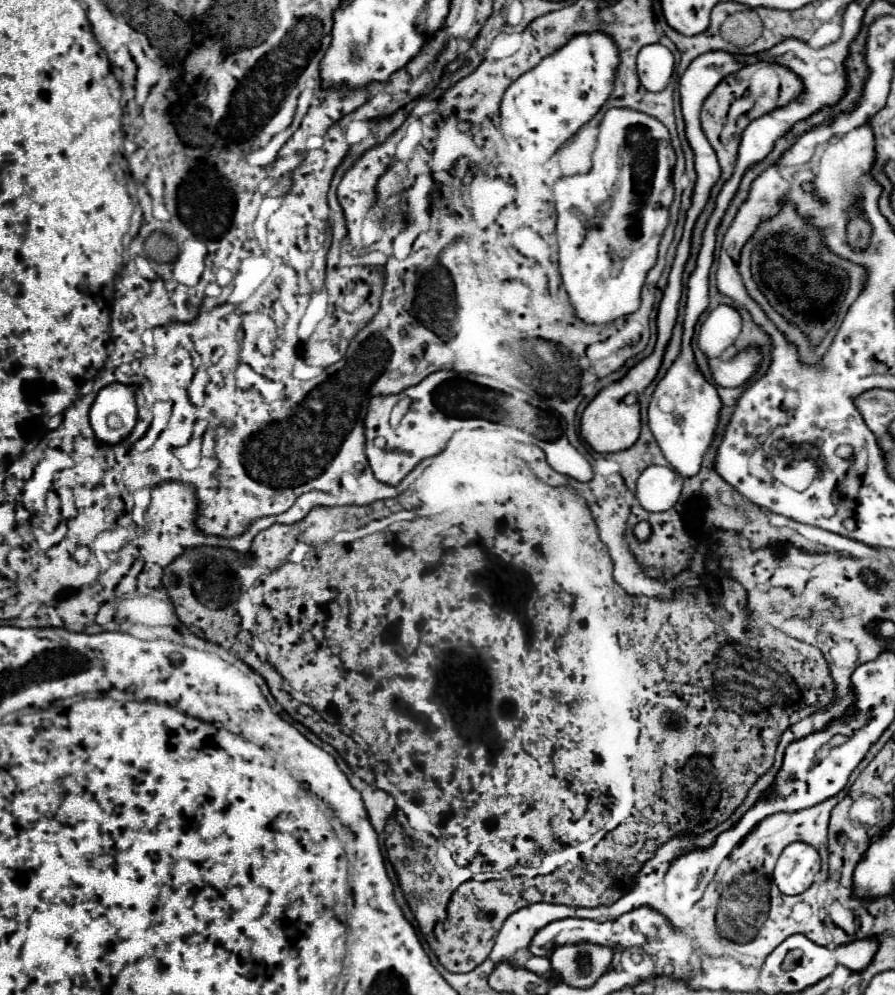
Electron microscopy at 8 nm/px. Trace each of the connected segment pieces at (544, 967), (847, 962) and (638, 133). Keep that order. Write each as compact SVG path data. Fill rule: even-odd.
M529 957L529 961L525 963L525 969L533 971L537 975L545 975L545 973L551 971L551 963L545 957Z
M877 937L857 939L857 941L835 947L833 959L837 961L837 965L843 965L851 971L861 971L873 961L873 955L877 953L877 947L879 947Z
M611 107L607 109L607 113L603 115L603 121L599 123L599 135L597 135L597 149L593 153L593 167L589 173L585 175L573 175L573 177L561 177L555 187L553 187L553 193L555 193L555 209L557 209L557 241L559 241L559 271L561 271L561 281L563 281L563 287L569 295L569 301L573 305L573 311L575 311L575 317L581 319L583 323L587 325L607 325L607 323L613 323L615 319L623 317L623 315L629 315L629 313L635 313L639 309L639 303L641 303L641 287L645 283L645 277L649 273L649 269L657 263L657 251L659 251L659 241L661 241L661 235L669 223L669 205L673 201L673 195L675 195L675 189L673 189L673 183L671 183L671 173L673 173L673 165L675 165L675 151L671 147L671 137L669 137L669 131L667 127L655 119L655 117L649 117L641 111L635 111L635 109L621 109L621 107ZM585 207L603 207L605 209L605 215L601 217L601 223L599 227L595 229L585 229Z

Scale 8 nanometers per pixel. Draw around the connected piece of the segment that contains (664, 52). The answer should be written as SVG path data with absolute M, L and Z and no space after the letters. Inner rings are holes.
M661 43L647 45L639 51L637 73L645 89L651 89L651 91L665 89L665 85L673 75L673 67L675 67L673 53Z

